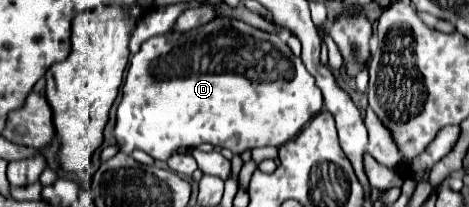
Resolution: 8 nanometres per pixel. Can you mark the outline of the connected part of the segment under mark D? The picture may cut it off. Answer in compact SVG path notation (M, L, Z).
M216 17L198 29L186 33L170 31L142 43L126 71L114 135L120 151L130 155L134 149L142 149L160 161L166 161L178 147L194 149L202 143L244 153L254 147L284 145L322 111L322 105L324 99L314 77L276 33L266 33L240 19Z

